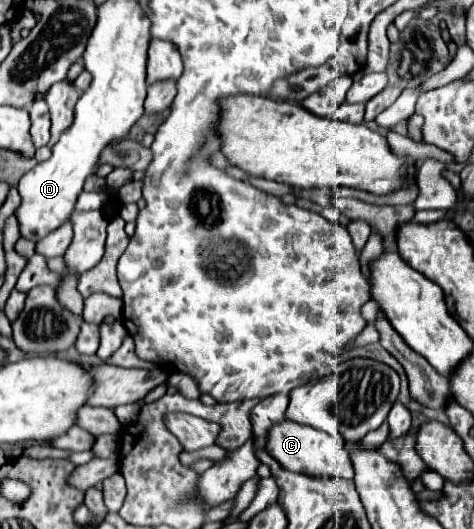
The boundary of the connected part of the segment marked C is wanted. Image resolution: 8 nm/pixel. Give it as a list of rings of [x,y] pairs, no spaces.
[[[290,420],[276,422],[270,428],[266,450],[282,468],[286,468],[290,472],[300,472],[300,474],[308,474],[308,476],[336,476],[336,478],[346,478],[346,480],[354,478],[354,468],[352,468],[344,438],[330,436],[330,434],[310,428],[310,426],[302,426],[302,424],[290,422]]]

